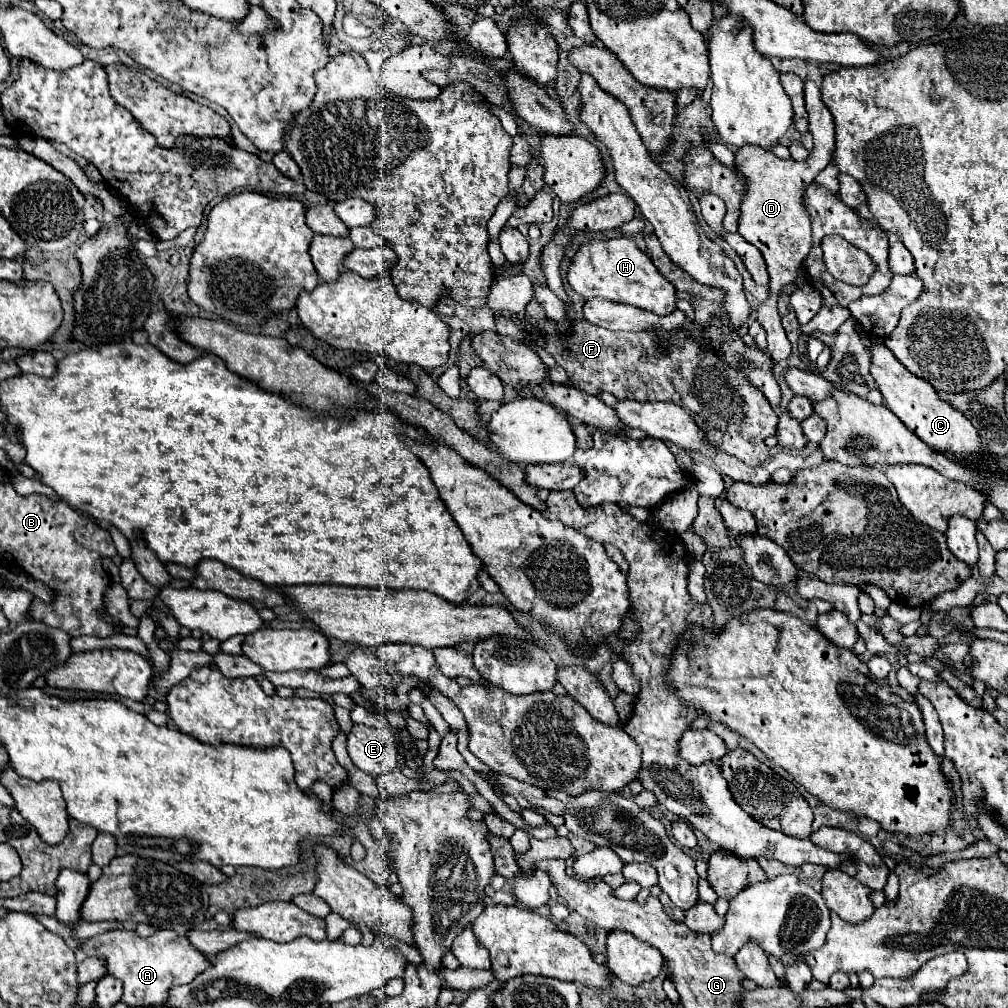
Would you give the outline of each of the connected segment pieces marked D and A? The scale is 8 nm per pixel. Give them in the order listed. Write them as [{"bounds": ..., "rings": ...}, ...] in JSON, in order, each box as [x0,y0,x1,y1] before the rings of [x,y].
[{"bounds":[736,81,836,293],"rings":[[[806,81],[806,111],[808,111],[808,129],[814,137],[814,149],[806,161],[796,165],[782,165],[778,157],[762,147],[742,147],[736,151],[736,169],[748,179],[748,197],[744,197],[744,211],[740,215],[740,235],[756,245],[764,255],[770,273],[772,293],[780,293],[784,287],[794,285],[798,269],[812,249],[812,233],[808,215],[804,215],[804,205],[798,203],[800,191],[816,179],[816,175],[832,161],[836,149],[834,141],[834,121],[832,113],[820,97],[820,89]]]},{"bounds":[78,931,210,1007],"rings":[[[108,931],[94,935],[78,947],[86,957],[100,955],[108,961],[108,973],[124,983],[124,1001],[130,1007],[162,1005],[168,999],[168,991],[174,985],[192,983],[196,975],[210,967],[204,953],[194,949],[186,937],[174,931],[156,931],[150,937],[138,937],[134,931]]]}]

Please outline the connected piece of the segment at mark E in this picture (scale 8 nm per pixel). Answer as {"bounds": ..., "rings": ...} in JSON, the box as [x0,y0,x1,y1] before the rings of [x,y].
{"bounds":[348,725,398,777],"rings":[[[354,725],[348,733],[348,755],[352,763],[374,777],[380,777],[398,765],[398,749],[394,733],[368,725]]]}

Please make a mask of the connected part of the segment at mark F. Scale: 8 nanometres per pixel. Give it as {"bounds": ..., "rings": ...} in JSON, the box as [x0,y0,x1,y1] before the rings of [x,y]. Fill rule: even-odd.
{"bounds":[532,321,776,467],"rings":[[[576,321],[572,323],[570,329],[566,329],[564,333],[558,333],[556,337],[534,337],[532,343],[538,345],[540,349],[548,351],[556,363],[560,367],[566,369],[570,381],[574,387],[578,387],[584,393],[592,393],[592,395],[600,395],[602,391],[612,393],[618,401],[624,399],[648,399],[648,401],[668,401],[668,403],[676,403],[680,407],[684,407],[696,421],[700,421],[700,427],[704,427],[704,431],[708,431],[708,439],[712,439],[712,443],[716,443],[716,447],[720,447],[722,451],[728,451],[730,455],[738,457],[740,461],[748,463],[750,467],[762,465],[768,457],[770,457],[770,449],[766,447],[764,439],[776,433],[776,413],[772,411],[772,407],[766,403],[764,395],[760,391],[756,391],[756,387],[752,387],[752,383],[748,383],[748,379],[744,379],[744,373],[728,367],[716,351],[710,351],[710,341],[700,337],[700,335],[686,335],[686,333],[700,333],[702,325],[700,323],[690,323],[688,331],[672,331],[672,337],[668,341],[668,349],[662,351],[658,347],[658,339],[656,335],[652,335],[650,331],[644,333],[620,333],[620,331],[608,331],[604,327],[596,327],[592,323],[584,321]]]}

